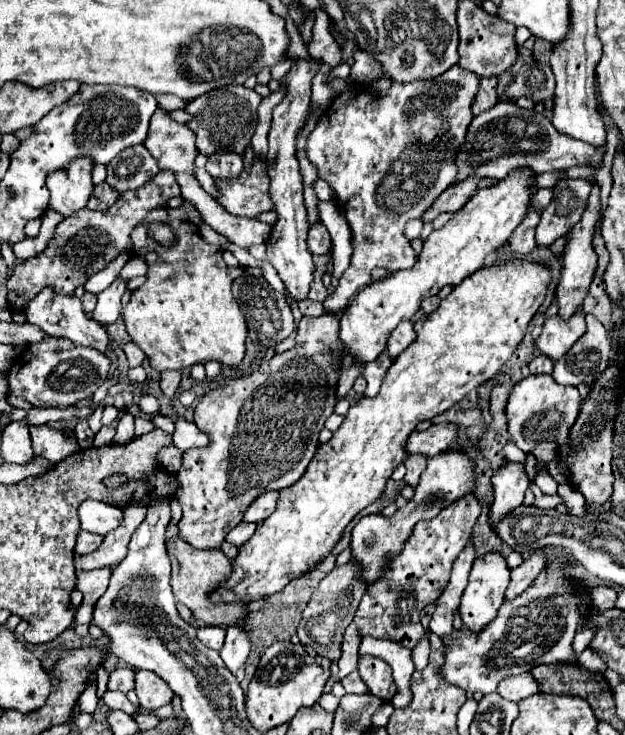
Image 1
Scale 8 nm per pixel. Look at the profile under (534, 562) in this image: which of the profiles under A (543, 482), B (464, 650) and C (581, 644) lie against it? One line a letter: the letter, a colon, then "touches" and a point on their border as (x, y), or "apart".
A: apart
B: touches (527, 588)
C: apart

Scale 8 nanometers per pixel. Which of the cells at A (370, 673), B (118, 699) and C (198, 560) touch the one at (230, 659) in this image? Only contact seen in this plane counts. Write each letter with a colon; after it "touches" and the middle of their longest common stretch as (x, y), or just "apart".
A: apart
B: apart
C: touches (235, 626)

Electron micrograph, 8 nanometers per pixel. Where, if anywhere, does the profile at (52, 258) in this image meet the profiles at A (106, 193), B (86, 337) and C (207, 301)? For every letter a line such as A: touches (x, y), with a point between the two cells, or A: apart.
A: touches (104, 209)
B: touches (41, 290)
C: touches (142, 223)

